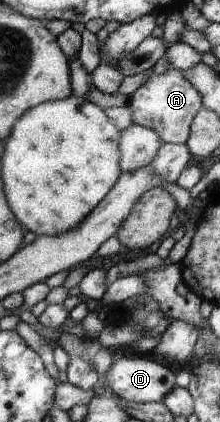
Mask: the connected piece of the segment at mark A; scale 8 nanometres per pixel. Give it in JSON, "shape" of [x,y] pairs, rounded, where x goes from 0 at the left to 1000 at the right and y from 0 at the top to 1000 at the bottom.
{"shape":[[[800,164],[686,178],[582,232],[573,251],[600,263],[600,291],[695,306],[745,341],[841,339],[864,320],[868,287],[918,254],[918,230],[900,213]]]}

